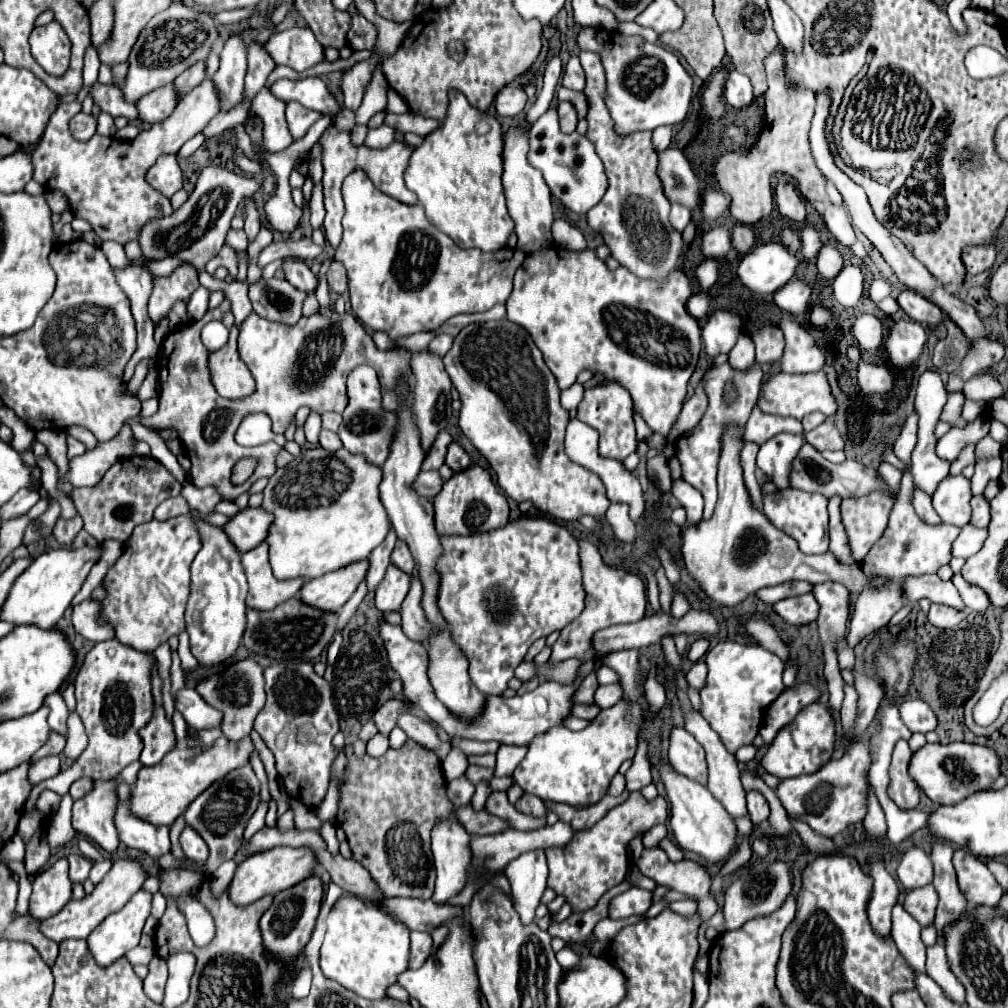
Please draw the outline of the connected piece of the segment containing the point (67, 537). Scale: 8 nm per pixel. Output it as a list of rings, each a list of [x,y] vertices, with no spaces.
[[[76,514],[76,516],[70,518],[70,520],[58,518],[58,522],[56,522],[52,534],[54,534],[54,538],[56,538],[60,544],[70,546],[72,540],[74,540],[74,536],[80,532],[80,528],[82,528],[82,518]]]

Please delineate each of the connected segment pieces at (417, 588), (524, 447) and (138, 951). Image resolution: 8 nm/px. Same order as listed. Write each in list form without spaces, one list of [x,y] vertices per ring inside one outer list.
[[[412,580],[410,592],[404,598],[402,608],[400,608],[402,630],[408,638],[418,640],[418,642],[426,642],[428,632],[430,632],[430,624],[426,622],[426,616],[420,608],[420,600],[422,600],[422,584],[418,580]]]
[[[484,322],[468,324],[454,338],[450,352],[442,358],[444,368],[452,380],[452,386],[460,394],[460,430],[474,444],[474,448],[490,462],[496,472],[500,488],[514,498],[516,502],[532,502],[536,510],[548,514],[554,520],[574,522],[584,514],[590,514],[598,520],[604,518],[608,508],[608,498],[602,480],[588,468],[574,464],[564,452],[566,426],[570,422],[568,410],[560,406],[560,386],[554,374],[546,368],[542,352],[536,348],[530,334],[510,322]]]
[[[138,946],[138,948],[134,948],[134,950],[130,950],[128,954],[126,954],[126,960],[132,964],[132,966],[136,966],[136,964],[150,964],[150,960],[154,958],[154,948],[150,946],[150,948],[144,948],[144,946]]]

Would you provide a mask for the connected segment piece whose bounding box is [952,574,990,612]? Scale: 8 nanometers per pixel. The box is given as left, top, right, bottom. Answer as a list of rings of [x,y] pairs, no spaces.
[[[956,574],[956,576],[952,578],[952,582],[954,582],[954,586],[958,588],[958,592],[960,592],[964,604],[966,604],[970,610],[974,610],[974,612],[984,612],[984,610],[990,606],[990,600],[988,600],[988,596],[982,592],[982,588],[968,584],[960,574]]]

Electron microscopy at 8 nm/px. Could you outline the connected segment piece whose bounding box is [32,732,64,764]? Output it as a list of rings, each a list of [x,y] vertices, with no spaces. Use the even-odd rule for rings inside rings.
[[[52,732],[52,738],[44,744],[44,748],[40,748],[36,752],[36,756],[32,756],[32,764],[38,762],[38,760],[42,760],[42,758],[46,758],[46,756],[60,756],[62,750],[64,750],[64,738],[60,734]]]

